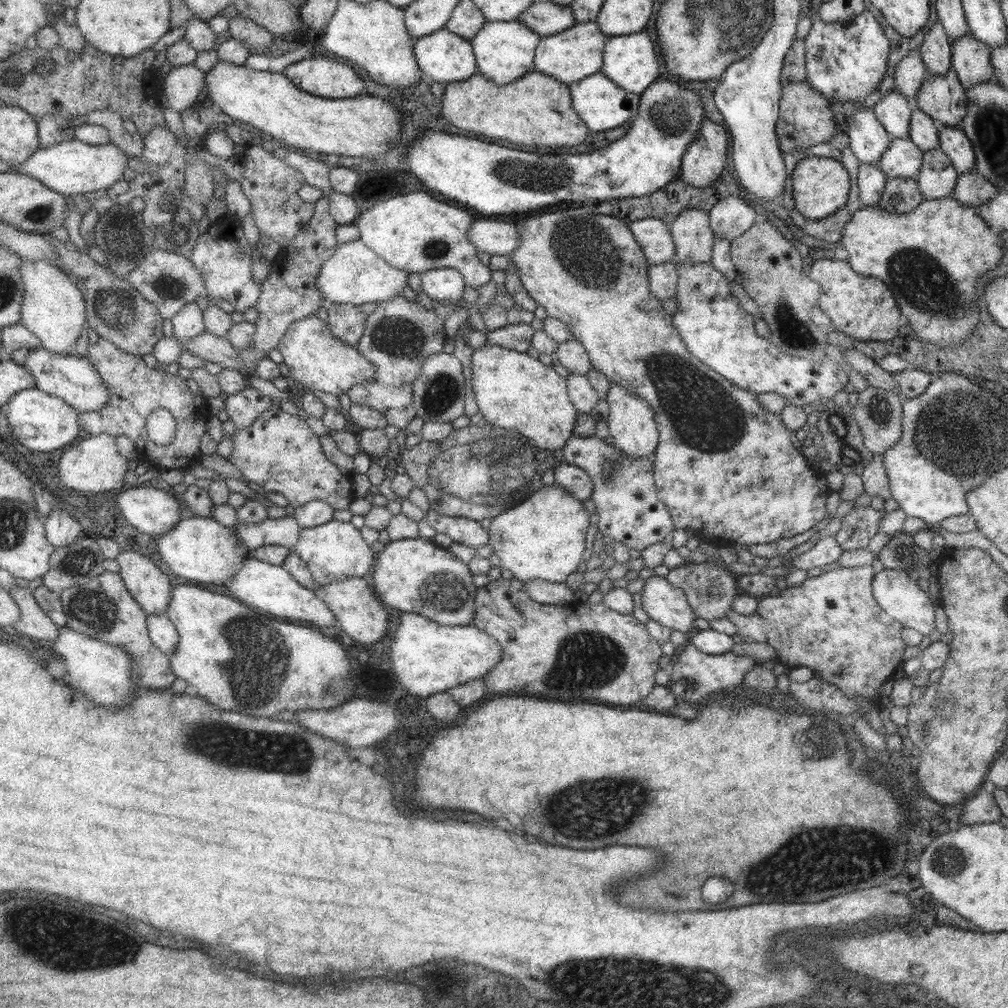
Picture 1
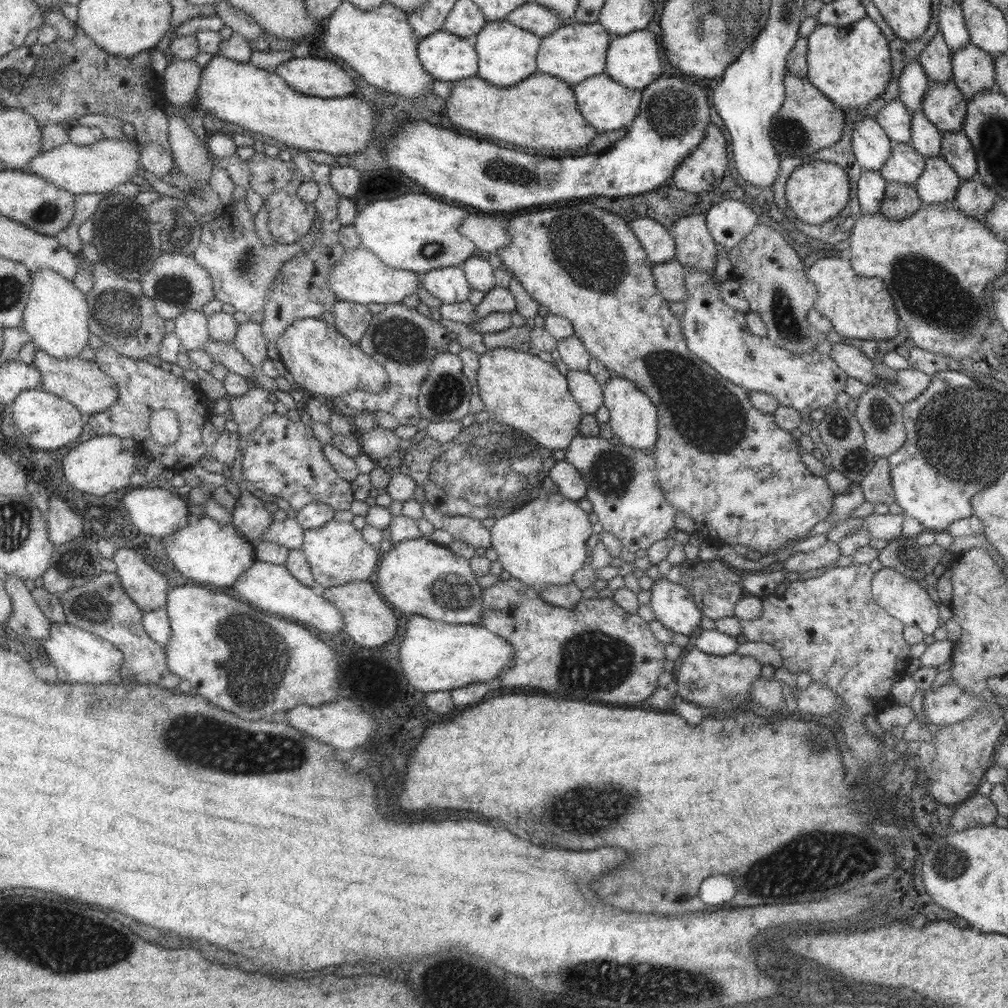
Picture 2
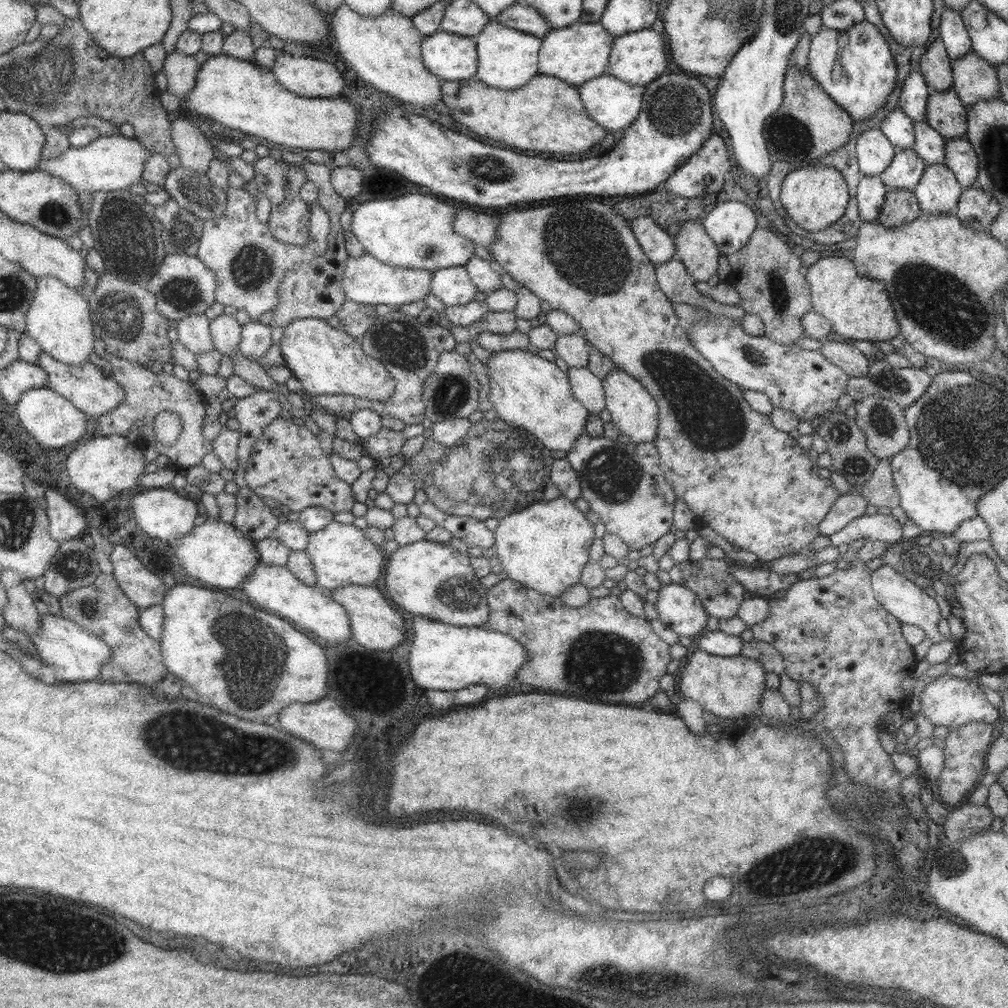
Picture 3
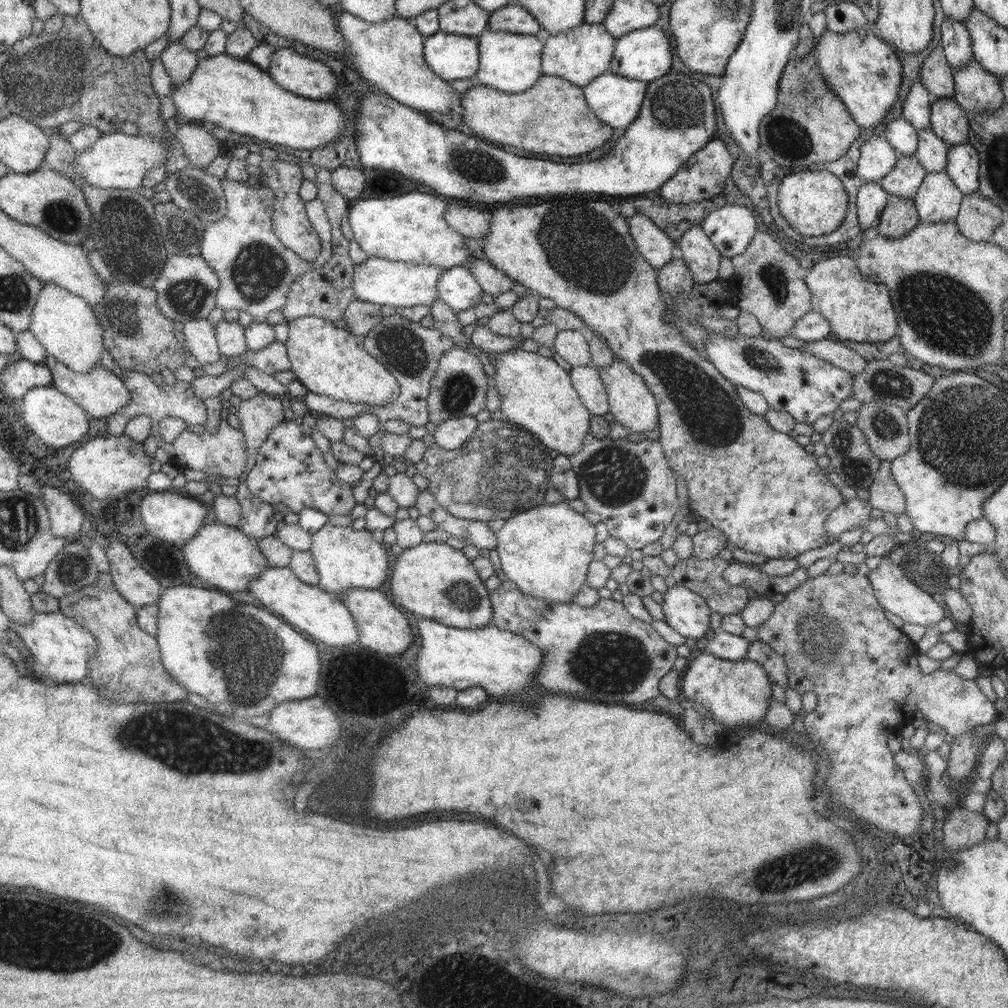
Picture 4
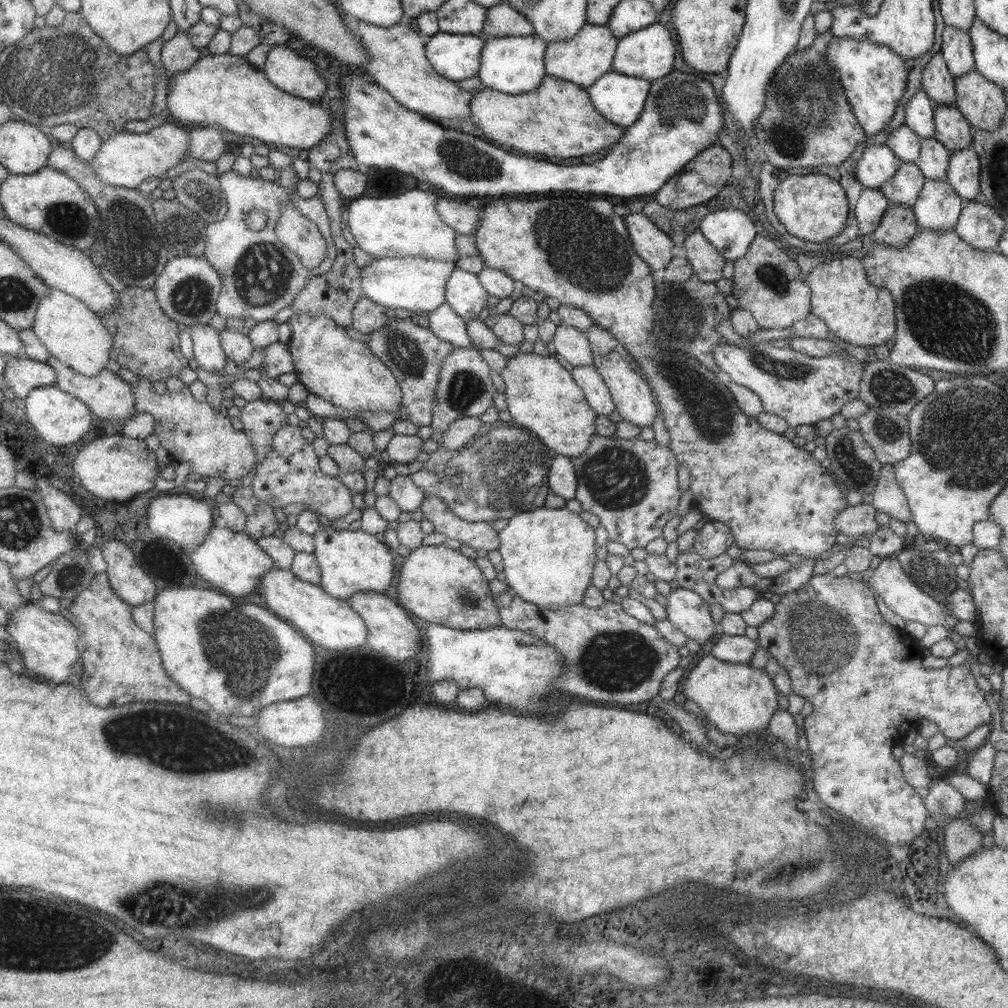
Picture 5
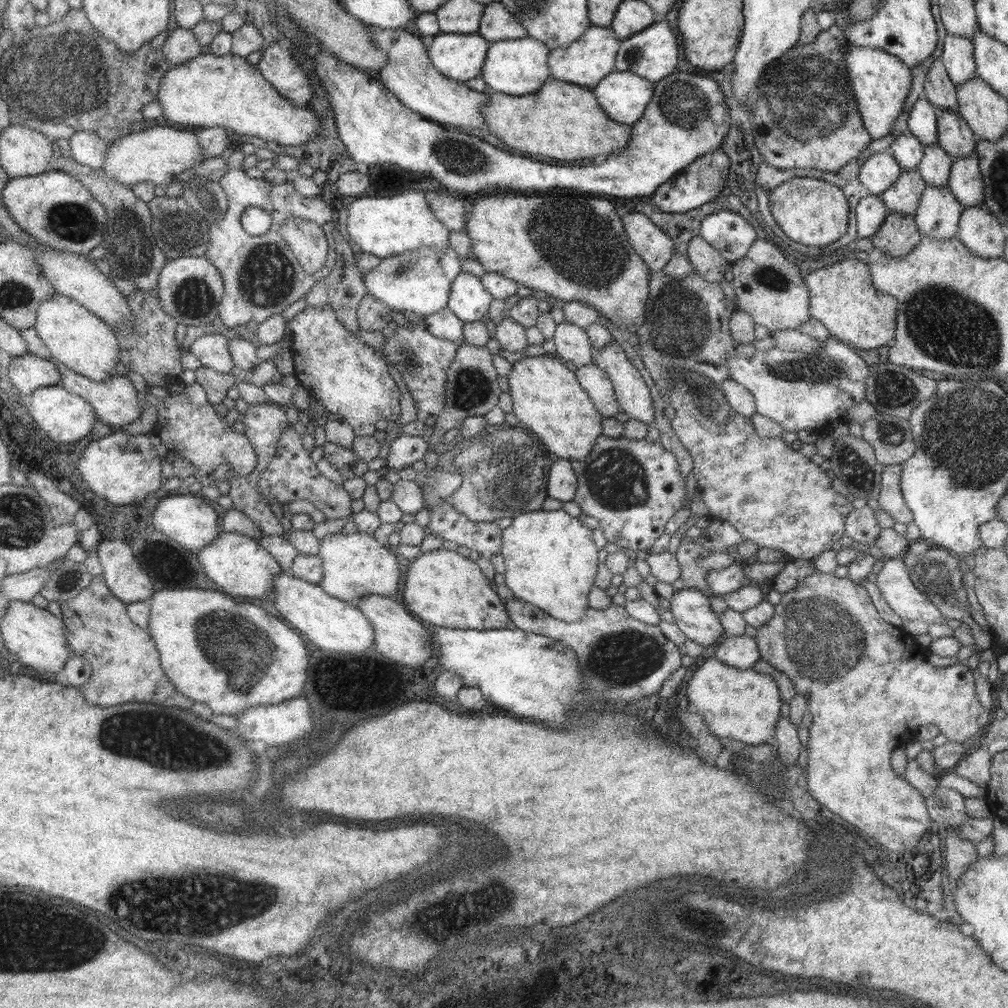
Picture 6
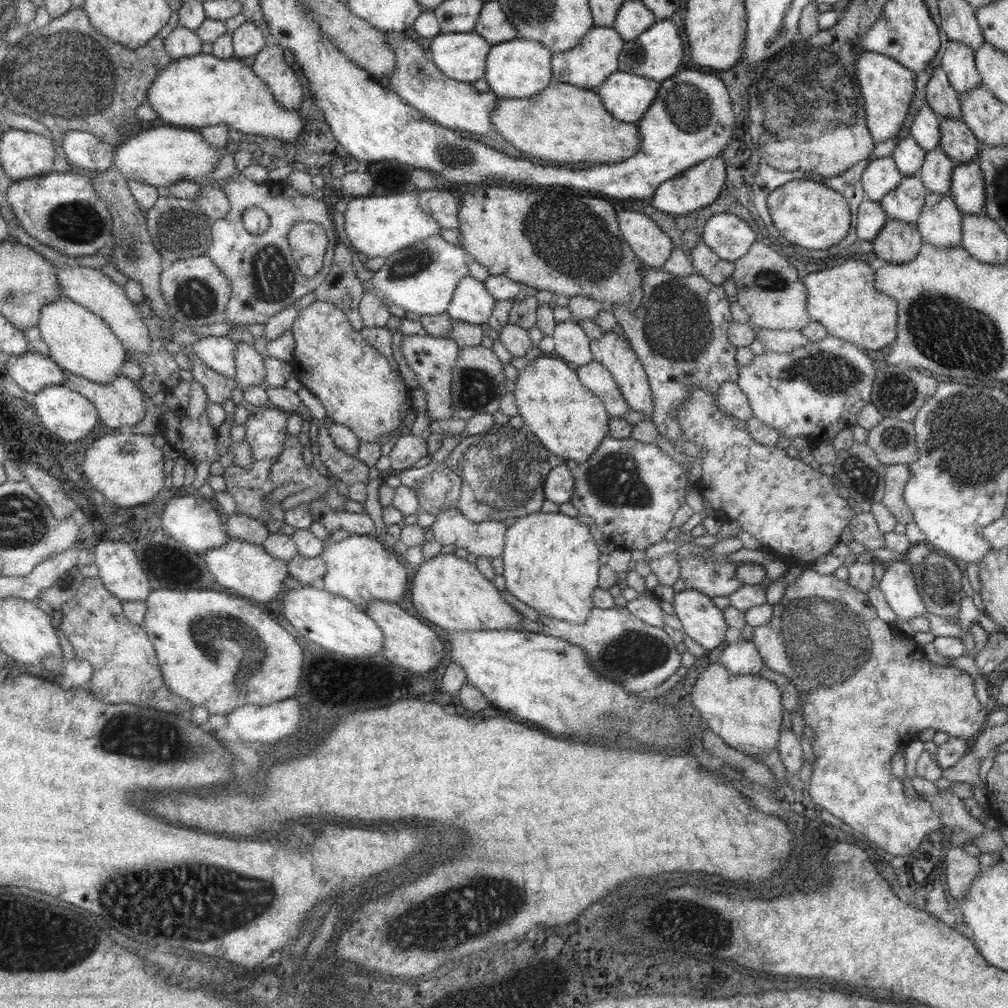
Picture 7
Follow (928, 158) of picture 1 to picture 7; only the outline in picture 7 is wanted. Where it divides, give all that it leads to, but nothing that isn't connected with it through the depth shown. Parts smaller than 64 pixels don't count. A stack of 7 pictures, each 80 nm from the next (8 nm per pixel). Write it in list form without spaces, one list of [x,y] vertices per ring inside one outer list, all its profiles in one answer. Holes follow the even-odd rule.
[[[927,191],[916,230],[919,231],[923,243],[933,247],[960,245],[961,216],[949,194],[933,194]]]

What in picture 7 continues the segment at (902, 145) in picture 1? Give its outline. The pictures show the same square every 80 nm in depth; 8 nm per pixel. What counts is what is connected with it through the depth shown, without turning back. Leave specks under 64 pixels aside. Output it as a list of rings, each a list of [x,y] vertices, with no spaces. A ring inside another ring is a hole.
[[[917,175],[903,176],[893,191],[878,202],[886,219],[916,225],[927,193]]]

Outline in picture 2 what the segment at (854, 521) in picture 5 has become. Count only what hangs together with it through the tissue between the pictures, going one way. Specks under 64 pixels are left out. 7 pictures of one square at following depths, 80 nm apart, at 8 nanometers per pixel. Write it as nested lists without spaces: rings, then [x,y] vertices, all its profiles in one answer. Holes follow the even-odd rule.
[[[850,482],[845,491],[833,497],[830,515],[813,526],[806,538],[811,535],[826,535],[834,524],[848,518],[847,516],[851,514],[851,511],[855,510],[863,502],[864,496],[862,495],[860,484]]]

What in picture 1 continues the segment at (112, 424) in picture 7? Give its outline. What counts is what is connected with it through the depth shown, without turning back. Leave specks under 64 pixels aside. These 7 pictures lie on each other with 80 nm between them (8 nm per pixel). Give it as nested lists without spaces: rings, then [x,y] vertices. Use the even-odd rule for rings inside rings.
[[[37,347],[30,350],[22,366],[33,375],[35,388],[61,398],[78,413],[99,410],[108,403],[108,386],[101,380],[96,368],[83,357],[57,355]]]

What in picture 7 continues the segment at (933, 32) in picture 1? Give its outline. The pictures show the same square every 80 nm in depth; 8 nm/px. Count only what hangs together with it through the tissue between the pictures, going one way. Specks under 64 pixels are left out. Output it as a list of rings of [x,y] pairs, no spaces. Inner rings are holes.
[[[940,66],[934,70],[926,84],[926,104],[939,118],[961,116],[960,96],[951,88]]]

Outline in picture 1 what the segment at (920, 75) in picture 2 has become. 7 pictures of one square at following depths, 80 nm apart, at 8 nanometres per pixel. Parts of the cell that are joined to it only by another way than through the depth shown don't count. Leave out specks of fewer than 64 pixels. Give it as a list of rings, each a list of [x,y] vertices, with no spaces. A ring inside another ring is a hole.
[[[912,50],[899,60],[894,72],[894,88],[907,100],[913,101],[928,76],[918,50]]]

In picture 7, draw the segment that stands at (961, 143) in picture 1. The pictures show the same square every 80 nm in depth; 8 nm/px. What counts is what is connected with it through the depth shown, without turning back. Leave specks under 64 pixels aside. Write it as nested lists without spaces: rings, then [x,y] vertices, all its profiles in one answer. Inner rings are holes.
[[[976,160],[954,165],[949,195],[962,216],[983,212],[986,203],[984,190],[984,178]]]

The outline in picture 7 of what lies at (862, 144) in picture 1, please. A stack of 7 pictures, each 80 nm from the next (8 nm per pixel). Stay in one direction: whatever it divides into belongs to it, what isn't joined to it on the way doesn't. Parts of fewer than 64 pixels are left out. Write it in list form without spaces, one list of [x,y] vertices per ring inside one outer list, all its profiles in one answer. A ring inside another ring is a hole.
[[[890,156],[872,158],[861,173],[862,189],[867,199],[879,202],[901,182],[902,174]]]

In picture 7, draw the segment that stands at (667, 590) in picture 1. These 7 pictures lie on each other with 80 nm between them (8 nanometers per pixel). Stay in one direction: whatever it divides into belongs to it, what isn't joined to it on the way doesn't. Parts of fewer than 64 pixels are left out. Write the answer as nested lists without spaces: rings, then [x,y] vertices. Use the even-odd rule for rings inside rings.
[[[686,588],[675,593],[672,606],[680,620],[682,633],[704,650],[713,650],[723,642],[728,626],[712,597]]]

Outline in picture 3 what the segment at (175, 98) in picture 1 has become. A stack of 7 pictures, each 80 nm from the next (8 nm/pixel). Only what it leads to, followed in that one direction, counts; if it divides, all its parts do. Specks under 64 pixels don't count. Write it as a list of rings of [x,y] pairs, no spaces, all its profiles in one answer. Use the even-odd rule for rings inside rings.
[[[175,49],[166,53],[161,68],[166,76],[166,90],[171,92],[179,102],[193,88],[199,67],[200,64],[193,55],[189,56]]]

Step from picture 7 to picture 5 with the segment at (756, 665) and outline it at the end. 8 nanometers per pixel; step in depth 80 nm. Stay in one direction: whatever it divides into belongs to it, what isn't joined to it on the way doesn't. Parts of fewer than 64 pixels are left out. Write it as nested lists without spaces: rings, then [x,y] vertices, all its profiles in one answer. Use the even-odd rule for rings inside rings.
[[[725,633],[711,647],[710,655],[721,662],[749,664],[758,644],[746,635],[729,636]]]

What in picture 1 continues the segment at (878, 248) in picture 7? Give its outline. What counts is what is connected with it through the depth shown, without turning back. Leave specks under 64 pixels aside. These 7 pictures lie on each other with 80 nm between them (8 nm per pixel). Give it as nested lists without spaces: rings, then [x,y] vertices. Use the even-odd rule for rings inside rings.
[[[888,178],[878,200],[878,208],[889,213],[909,213],[922,201],[916,179]]]

